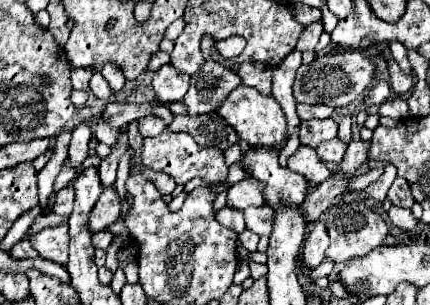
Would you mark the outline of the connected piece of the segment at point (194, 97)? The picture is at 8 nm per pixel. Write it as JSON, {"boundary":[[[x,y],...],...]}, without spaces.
{"boundary":[[[209,59],[197,73],[191,75],[189,91],[181,103],[189,113],[217,111],[217,107],[221,107],[221,103],[239,83],[241,79],[235,71]]]}

